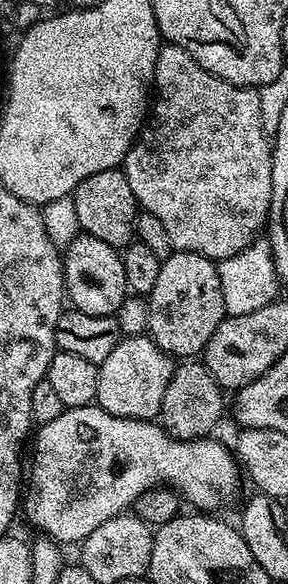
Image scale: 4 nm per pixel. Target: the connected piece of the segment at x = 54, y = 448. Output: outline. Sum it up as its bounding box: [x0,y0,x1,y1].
[28,404,240,543]

